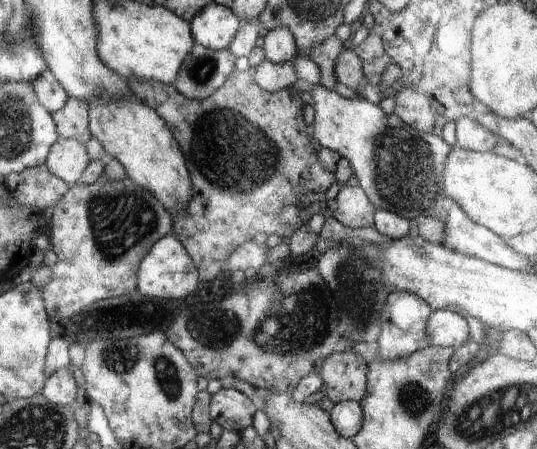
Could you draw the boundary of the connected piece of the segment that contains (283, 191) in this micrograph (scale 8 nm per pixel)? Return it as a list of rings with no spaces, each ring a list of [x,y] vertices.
[[[237,69],[203,100],[186,99],[173,85],[158,81],[128,79],[127,82],[134,96],[144,105],[152,107],[166,121],[184,156],[194,187],[190,197],[192,201],[188,201],[180,211],[172,209],[171,216],[176,218],[174,235],[192,259],[200,282],[220,278],[226,259],[236,247],[252,240],[256,233],[262,231],[268,236],[276,234],[290,238],[312,215],[326,209],[324,199],[312,201],[308,205],[302,203],[302,197],[306,194],[326,193],[336,181],[336,175],[320,165],[318,152],[310,141],[312,126],[306,125],[304,121],[305,103],[300,99],[300,92],[294,91],[292,87],[267,92],[254,81],[248,70],[241,72]]]

